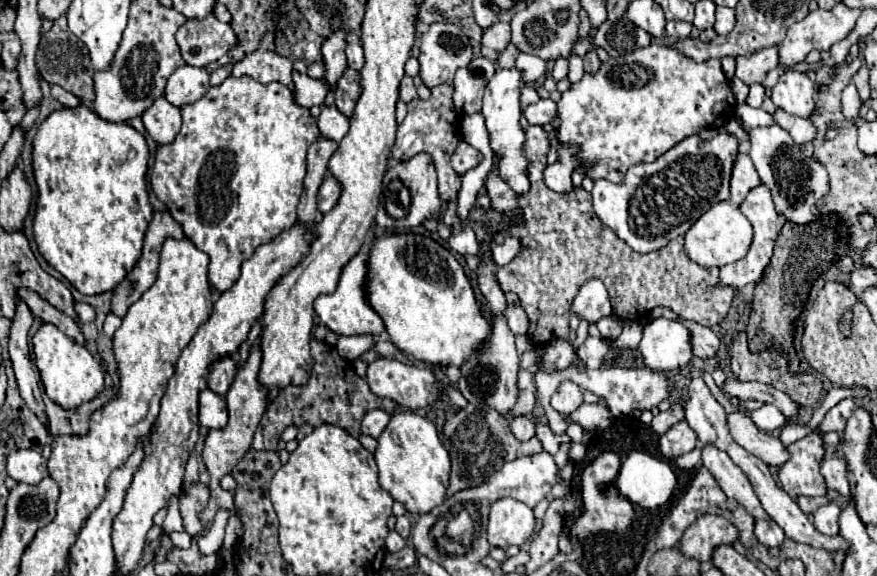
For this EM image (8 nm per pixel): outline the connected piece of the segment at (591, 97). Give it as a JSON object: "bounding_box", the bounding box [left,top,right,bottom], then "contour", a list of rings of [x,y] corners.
{"bounding_box":[557,44,737,182],"contour":[[[649,44],[647,48],[603,62],[597,74],[585,74],[581,82],[563,92],[557,108],[561,116],[559,140],[581,148],[577,154],[579,166],[575,170],[585,170],[585,176],[593,180],[607,178],[611,182],[621,182],[627,166],[653,162],[683,138],[699,134],[705,128],[721,128],[725,120],[735,114],[737,102],[719,60],[691,62],[691,58],[669,46]]]}

